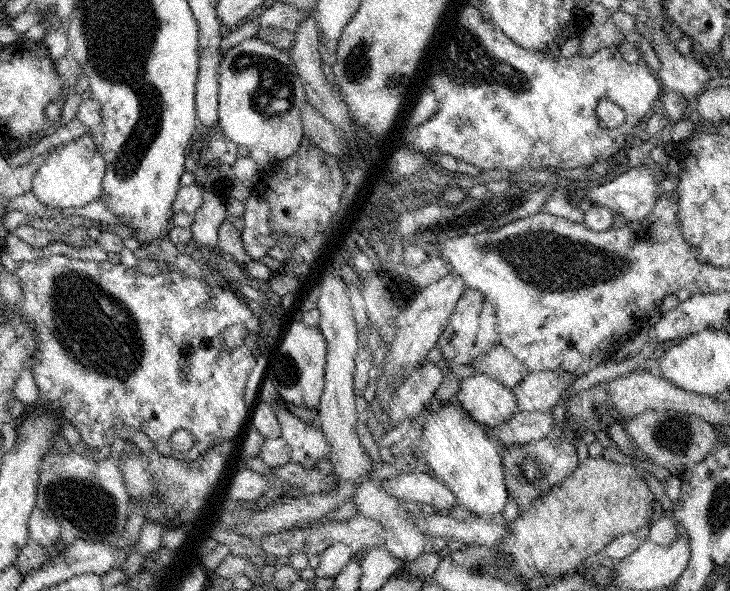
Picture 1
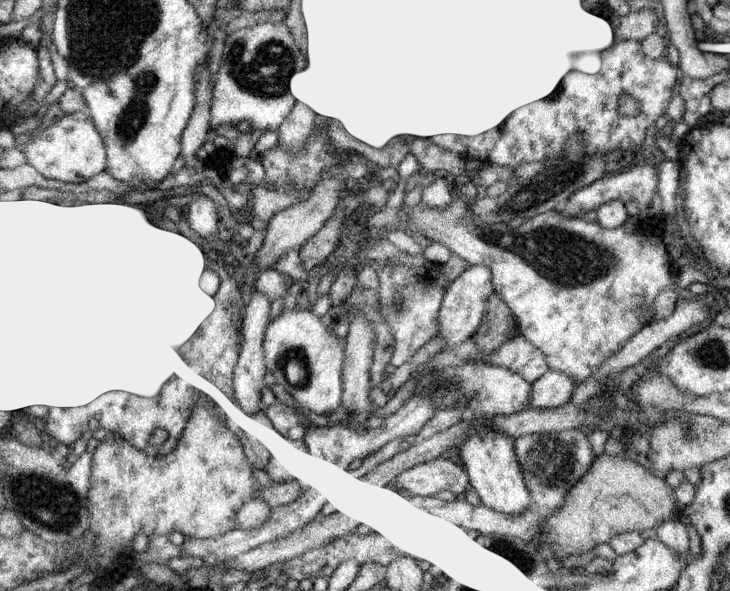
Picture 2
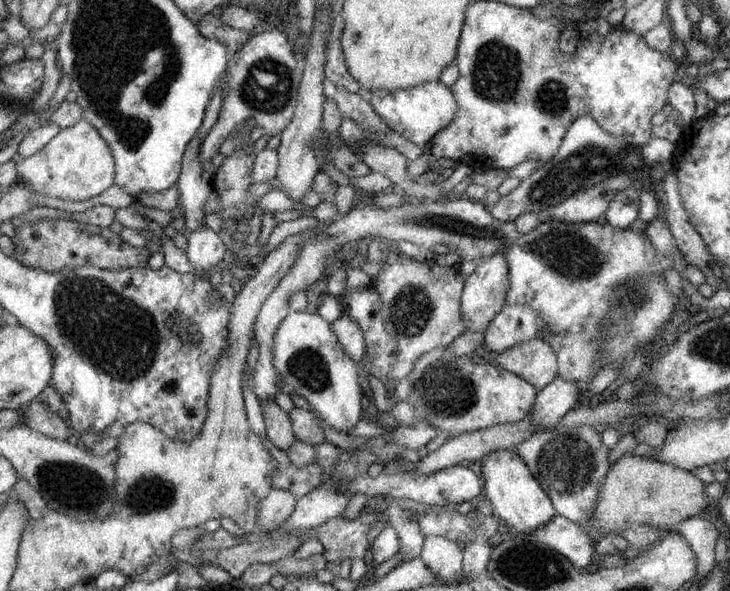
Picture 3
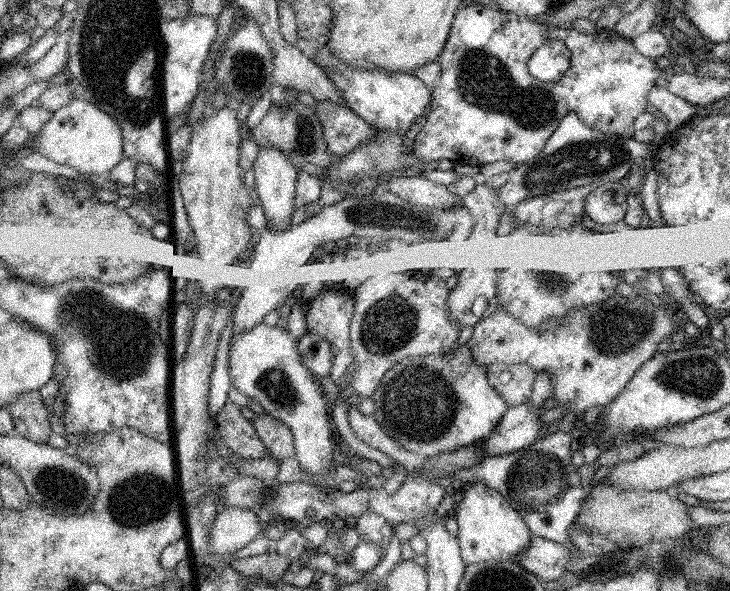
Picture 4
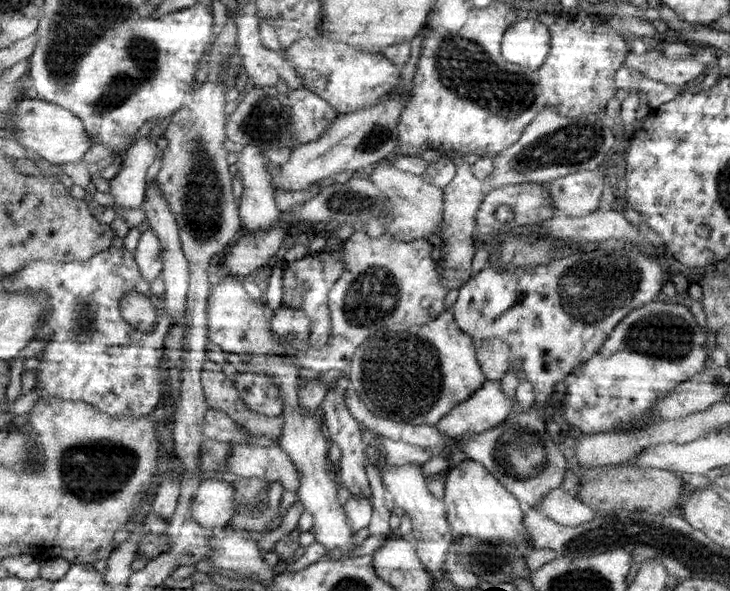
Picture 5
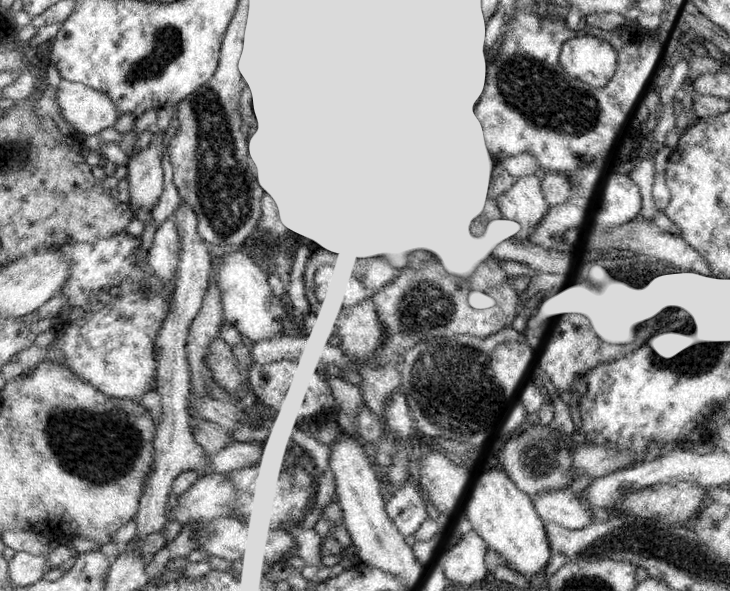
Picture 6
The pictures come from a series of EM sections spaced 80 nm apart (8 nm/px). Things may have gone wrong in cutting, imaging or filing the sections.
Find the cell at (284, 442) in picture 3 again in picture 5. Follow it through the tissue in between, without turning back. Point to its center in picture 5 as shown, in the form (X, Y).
(222, 394)

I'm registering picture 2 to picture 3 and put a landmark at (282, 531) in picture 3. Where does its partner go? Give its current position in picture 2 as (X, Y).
(248, 546)

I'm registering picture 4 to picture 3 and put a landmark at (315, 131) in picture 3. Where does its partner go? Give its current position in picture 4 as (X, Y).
(295, 121)

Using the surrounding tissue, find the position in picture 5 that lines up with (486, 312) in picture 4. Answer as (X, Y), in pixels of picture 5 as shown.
(464, 280)

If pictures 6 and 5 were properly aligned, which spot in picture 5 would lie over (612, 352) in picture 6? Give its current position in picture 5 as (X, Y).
(582, 343)

